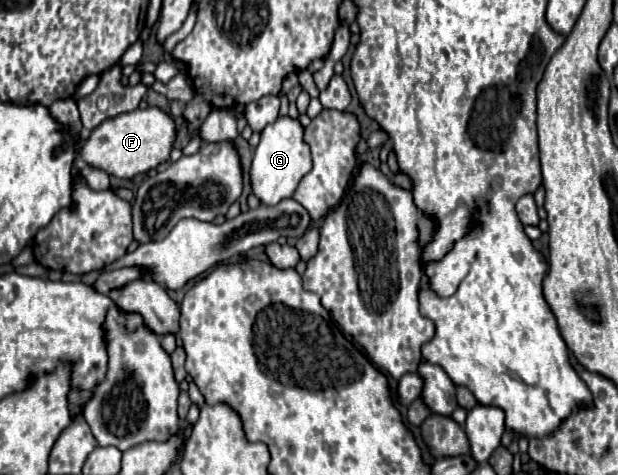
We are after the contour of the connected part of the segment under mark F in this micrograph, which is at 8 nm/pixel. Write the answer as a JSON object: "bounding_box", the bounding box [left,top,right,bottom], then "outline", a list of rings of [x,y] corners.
{"bounding_box":[81,106,177,180],"outline":[[[155,106],[145,110],[137,108],[133,112],[107,120],[99,128],[95,128],[81,150],[81,158],[91,166],[105,170],[111,176],[131,180],[133,176],[149,172],[159,164],[167,162],[175,146],[175,138],[177,138],[177,126],[169,114],[165,114]]]}

